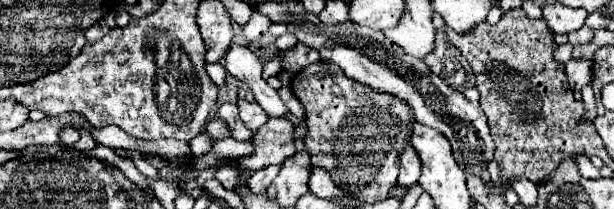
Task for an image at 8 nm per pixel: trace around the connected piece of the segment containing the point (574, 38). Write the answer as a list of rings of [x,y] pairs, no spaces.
[[[583,26],[577,32],[571,32],[569,34],[569,42],[573,46],[577,46],[577,44],[589,44],[593,40],[593,36],[595,36],[595,30],[589,30],[587,26]]]

